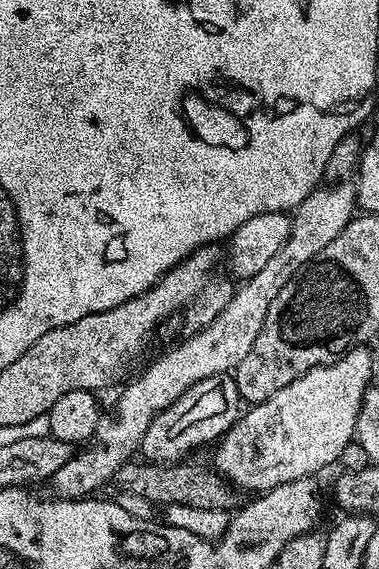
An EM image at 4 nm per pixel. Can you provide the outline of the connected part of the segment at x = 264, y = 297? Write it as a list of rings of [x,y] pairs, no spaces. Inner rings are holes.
[[[348,179],[346,181],[327,183],[318,189],[314,189],[301,202],[298,209],[294,210],[291,220],[291,238],[285,243],[285,247],[281,247],[281,251],[277,251],[277,255],[273,255],[273,259],[269,259],[269,263],[265,263],[265,267],[261,267],[261,271],[257,271],[257,275],[246,278],[236,288],[230,303],[225,307],[225,311],[221,311],[221,315],[217,315],[217,319],[213,319],[213,323],[203,326],[202,329],[194,330],[190,335],[187,335],[191,337],[185,338],[176,349],[171,349],[168,353],[161,354],[116,399],[115,406],[111,409],[111,414],[108,417],[106,414],[99,418],[97,431],[95,432],[97,440],[76,452],[75,456],[70,457],[65,463],[65,467],[60,467],[57,475],[51,477],[49,488],[55,492],[52,494],[59,499],[83,499],[88,495],[94,494],[91,493],[94,489],[101,488],[106,481],[107,483],[110,482],[114,478],[117,469],[122,464],[132,460],[140,452],[145,439],[145,431],[149,431],[149,423],[153,423],[153,419],[158,413],[165,411],[165,407],[169,407],[186,389],[193,387],[201,379],[227,375],[234,371],[241,363],[241,359],[245,359],[245,355],[249,355],[249,350],[252,349],[254,341],[257,340],[258,333],[261,332],[259,321],[265,323],[265,315],[269,315],[269,307],[273,307],[273,299],[277,299],[281,287],[285,287],[285,283],[289,283],[289,279],[293,279],[293,275],[297,275],[297,271],[311,261],[313,255],[317,255],[317,251],[321,251],[324,247],[329,247],[329,243],[333,243],[333,239],[337,239],[337,235],[341,235],[341,231],[345,231],[345,227],[350,223],[351,218],[356,216],[356,213],[357,185],[354,180]]]

